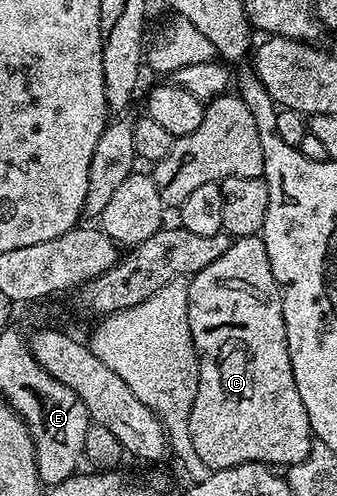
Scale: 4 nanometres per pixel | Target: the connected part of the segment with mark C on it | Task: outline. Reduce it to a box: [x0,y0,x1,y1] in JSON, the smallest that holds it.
[187,235,313,470]

